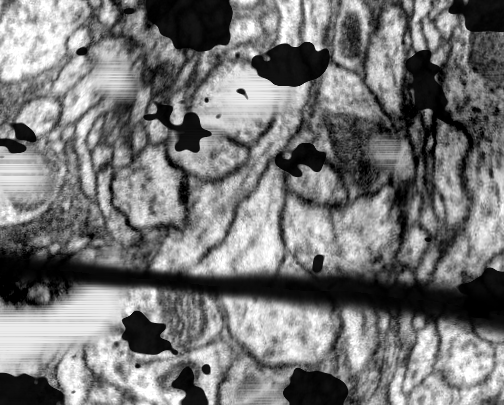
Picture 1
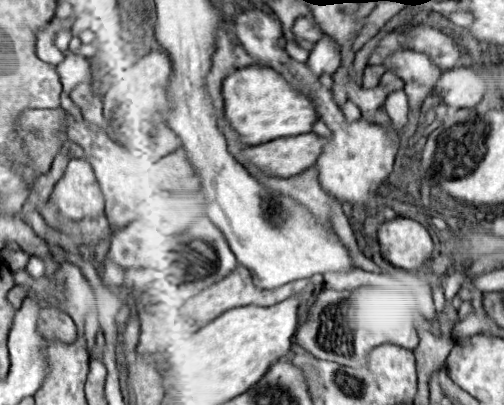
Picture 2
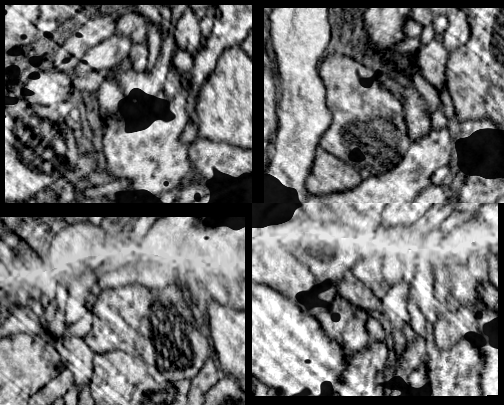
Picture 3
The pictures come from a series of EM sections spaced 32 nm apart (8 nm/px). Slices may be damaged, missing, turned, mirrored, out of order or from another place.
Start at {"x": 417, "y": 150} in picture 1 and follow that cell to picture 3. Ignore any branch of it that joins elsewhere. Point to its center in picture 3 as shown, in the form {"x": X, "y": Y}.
{"x": 432, "y": 98}

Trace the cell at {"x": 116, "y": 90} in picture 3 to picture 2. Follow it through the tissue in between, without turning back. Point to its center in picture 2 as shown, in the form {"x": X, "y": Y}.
{"x": 396, "y": 105}

